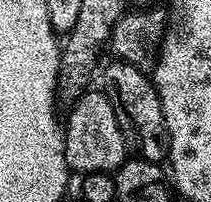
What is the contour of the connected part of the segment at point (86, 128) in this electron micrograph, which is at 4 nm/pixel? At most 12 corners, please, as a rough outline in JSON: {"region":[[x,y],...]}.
{"region":[[83,92],[64,118],[66,165],[111,173],[128,156],[111,102]]}

